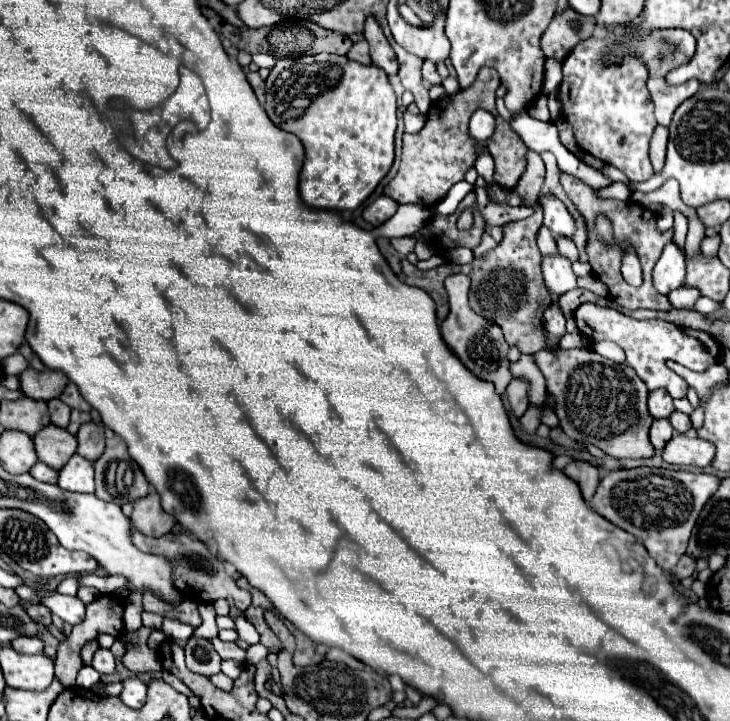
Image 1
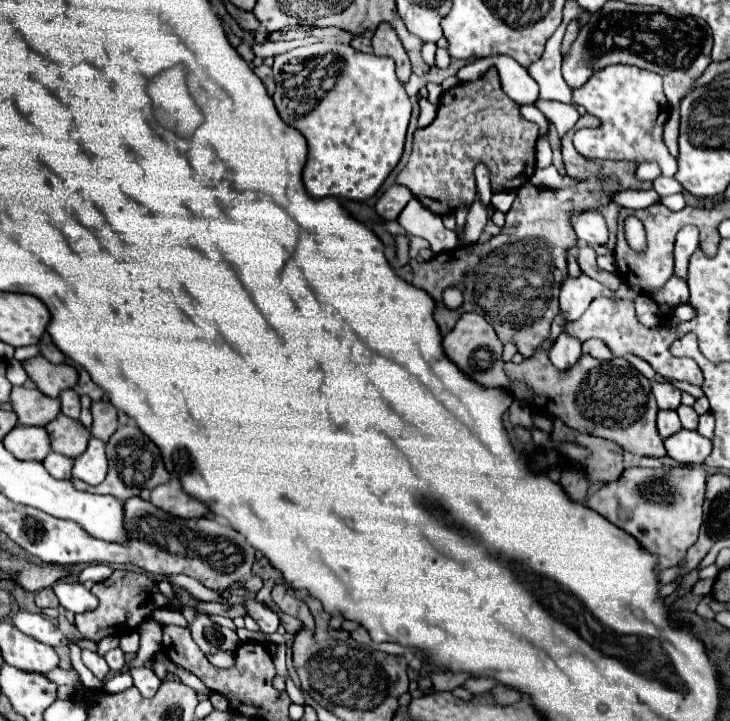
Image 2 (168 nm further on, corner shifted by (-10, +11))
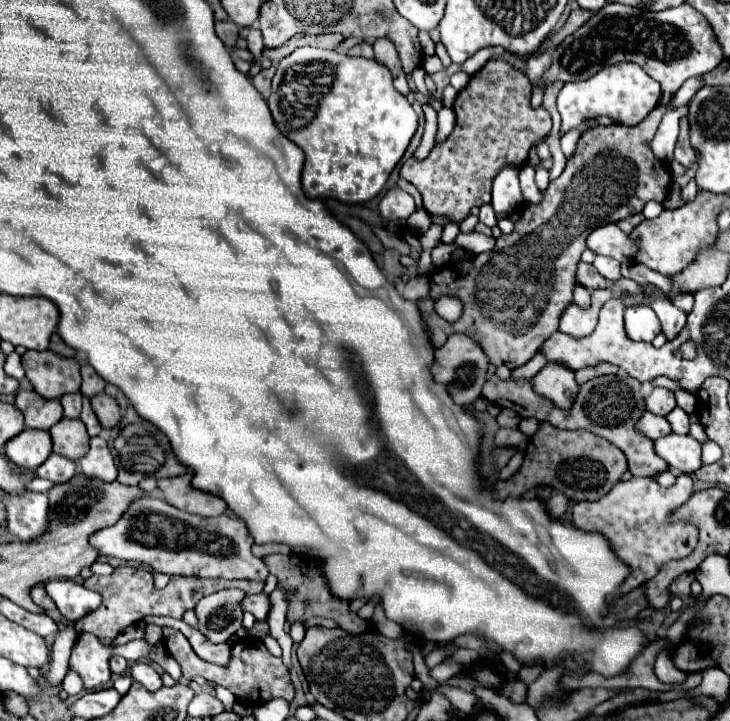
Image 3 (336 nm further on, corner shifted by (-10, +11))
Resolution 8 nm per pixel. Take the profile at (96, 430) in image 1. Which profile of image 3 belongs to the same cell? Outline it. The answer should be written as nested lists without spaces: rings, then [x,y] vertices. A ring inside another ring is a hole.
[[[98,393],[98,395],[90,397],[90,403],[92,403],[92,409],[104,429],[112,429],[120,423],[122,415],[120,415],[120,407],[114,397],[110,397],[106,393]]]

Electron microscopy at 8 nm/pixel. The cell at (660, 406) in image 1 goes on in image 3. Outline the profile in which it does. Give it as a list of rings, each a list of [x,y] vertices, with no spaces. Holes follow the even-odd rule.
[[[654,387],[654,391],[644,401],[646,401],[646,411],[662,417],[666,417],[676,407],[674,393],[664,387]]]

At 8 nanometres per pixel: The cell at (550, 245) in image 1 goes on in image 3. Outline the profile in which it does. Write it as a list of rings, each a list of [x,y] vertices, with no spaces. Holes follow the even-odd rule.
[[[576,285],[576,289],[574,289],[574,303],[584,307],[584,309],[588,309],[588,305],[590,305],[590,291],[586,287],[582,287],[582,285]]]

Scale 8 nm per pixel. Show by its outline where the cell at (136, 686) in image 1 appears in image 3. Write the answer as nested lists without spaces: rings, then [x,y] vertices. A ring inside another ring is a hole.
[[[138,661],[130,667],[130,673],[132,673],[132,679],[142,683],[146,689],[150,691],[156,691],[162,687],[162,679],[160,675],[156,673],[156,669],[148,663],[148,661]]]

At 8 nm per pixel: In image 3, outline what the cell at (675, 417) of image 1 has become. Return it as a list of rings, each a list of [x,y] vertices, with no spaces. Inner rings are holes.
[[[680,407],[672,409],[672,413],[668,413],[666,419],[668,419],[668,423],[670,423],[674,433],[678,433],[678,435],[688,433],[688,413],[684,409],[680,409]]]

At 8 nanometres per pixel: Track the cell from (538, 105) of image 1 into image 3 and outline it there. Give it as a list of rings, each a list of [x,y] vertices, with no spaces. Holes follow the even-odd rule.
[[[578,129],[570,131],[568,135],[564,135],[564,137],[560,139],[560,143],[562,143],[562,151],[564,151],[564,155],[566,155],[566,157],[572,157],[572,153],[574,153],[574,149],[576,149],[576,141],[578,141],[578,139],[580,139]]]

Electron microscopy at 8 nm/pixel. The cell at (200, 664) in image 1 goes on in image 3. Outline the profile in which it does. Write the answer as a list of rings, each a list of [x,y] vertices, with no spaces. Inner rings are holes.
[[[222,589],[206,595],[196,605],[198,629],[212,643],[226,643],[228,637],[242,627],[244,611],[240,605],[244,597],[246,593],[242,589]]]

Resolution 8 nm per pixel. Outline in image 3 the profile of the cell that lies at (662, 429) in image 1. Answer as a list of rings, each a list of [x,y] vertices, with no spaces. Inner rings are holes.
[[[644,413],[640,417],[640,423],[636,423],[636,431],[642,433],[644,437],[652,439],[652,441],[658,439],[658,437],[664,437],[664,435],[670,435],[672,433],[666,417],[652,415],[652,413]]]

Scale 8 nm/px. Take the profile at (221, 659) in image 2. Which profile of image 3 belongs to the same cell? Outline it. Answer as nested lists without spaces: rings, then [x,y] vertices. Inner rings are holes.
[[[148,617],[144,621],[146,623],[156,623],[160,627],[174,627],[178,631],[182,631],[184,637],[194,647],[196,655],[202,657],[204,661],[210,661],[210,663],[216,663],[216,665],[226,665],[228,659],[230,659],[230,645],[228,643],[212,645],[212,643],[208,643],[208,637],[204,637],[196,627],[190,627],[180,619],[176,621],[176,619],[168,619],[168,617]]]

